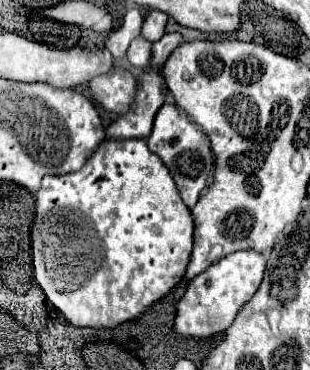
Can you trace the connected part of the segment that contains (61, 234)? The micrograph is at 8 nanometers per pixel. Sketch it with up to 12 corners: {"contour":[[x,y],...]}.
{"contour":[[147,141],[45,177],[35,279],[71,325],[183,279],[193,217]]}

